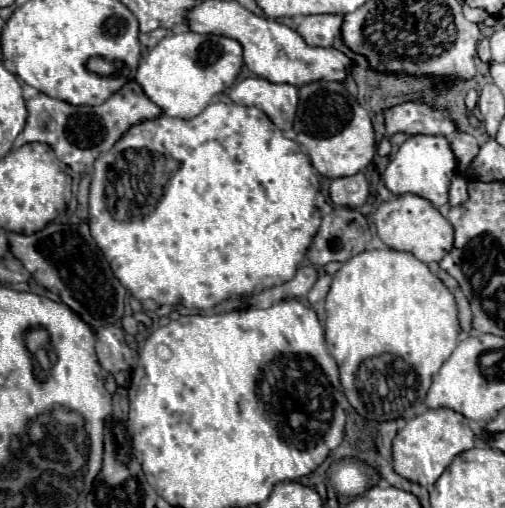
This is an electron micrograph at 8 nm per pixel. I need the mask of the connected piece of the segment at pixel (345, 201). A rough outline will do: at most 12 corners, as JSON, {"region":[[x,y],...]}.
{"region":[[359,172],[331,180],[337,206],[359,208],[369,196],[367,178]]}

